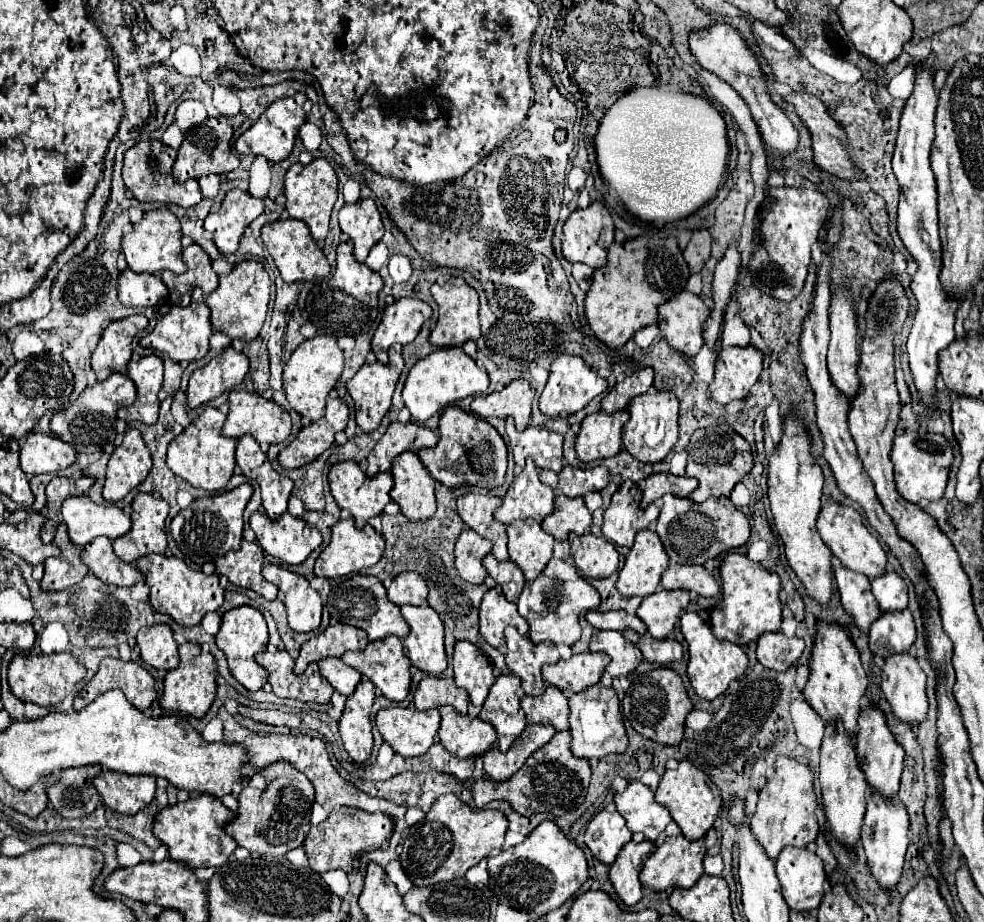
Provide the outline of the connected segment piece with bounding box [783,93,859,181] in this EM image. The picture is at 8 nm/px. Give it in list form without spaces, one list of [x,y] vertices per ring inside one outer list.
[[[789,93],[783,97],[787,103],[795,105],[795,111],[799,115],[799,119],[805,123],[805,127],[809,129],[811,133],[811,141],[813,141],[813,163],[815,167],[819,167],[821,171],[827,171],[839,179],[845,179],[845,181],[851,181],[851,179],[859,179],[859,173],[855,171],[855,165],[851,163],[849,155],[847,155],[847,147],[843,145],[845,141],[845,131],[829,117],[825,105],[809,95],[809,93]]]

